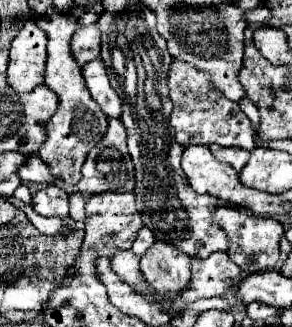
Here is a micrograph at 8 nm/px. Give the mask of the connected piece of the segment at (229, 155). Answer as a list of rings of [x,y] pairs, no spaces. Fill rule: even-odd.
[[[211,145],[209,149],[217,161],[229,163],[237,173],[241,173],[241,169],[245,167],[247,157],[249,157],[249,153],[245,149],[223,149],[221,145]]]

